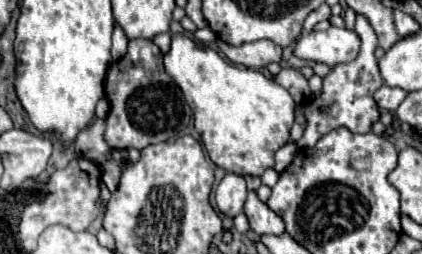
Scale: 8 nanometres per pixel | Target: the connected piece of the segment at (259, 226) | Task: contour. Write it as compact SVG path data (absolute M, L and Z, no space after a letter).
M256 191L248 193L244 213L250 221L250 227L258 235L282 235L284 233L284 221L266 203L258 199Z

